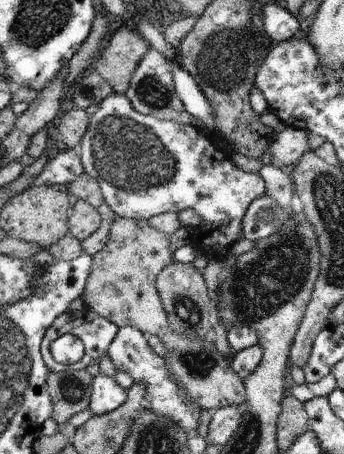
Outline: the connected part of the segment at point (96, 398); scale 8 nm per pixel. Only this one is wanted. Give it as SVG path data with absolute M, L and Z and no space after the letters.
M98 374L91 387L91 406L88 408L94 416L114 411L126 401L127 391L110 377Z

